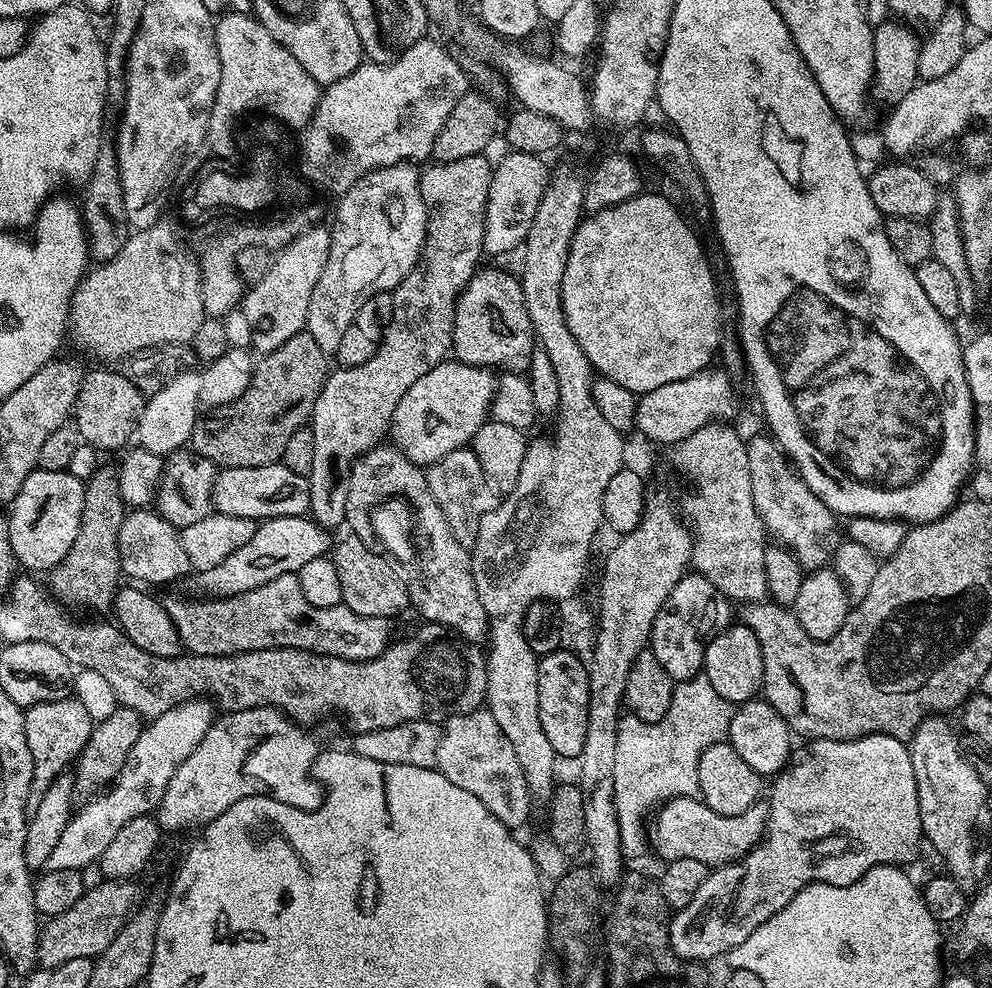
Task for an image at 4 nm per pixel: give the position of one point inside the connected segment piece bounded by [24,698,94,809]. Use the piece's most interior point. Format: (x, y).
(56, 732)

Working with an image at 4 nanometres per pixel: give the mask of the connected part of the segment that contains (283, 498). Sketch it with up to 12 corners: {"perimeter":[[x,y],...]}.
{"perimeter":[[282,462],[217,471],[212,507],[257,522],[310,513]]}

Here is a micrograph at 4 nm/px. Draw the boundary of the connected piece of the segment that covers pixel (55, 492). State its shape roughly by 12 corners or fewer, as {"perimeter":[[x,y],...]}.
{"perimeter":[[37,467],[7,513],[16,562],[47,574],[82,526],[85,481]]}

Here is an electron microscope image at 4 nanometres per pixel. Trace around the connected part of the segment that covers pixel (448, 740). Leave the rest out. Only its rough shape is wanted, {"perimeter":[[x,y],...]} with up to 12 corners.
{"perimeter":[[487,710],[443,721],[435,769],[507,828],[534,801]]}

